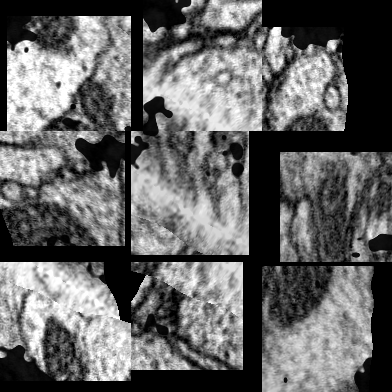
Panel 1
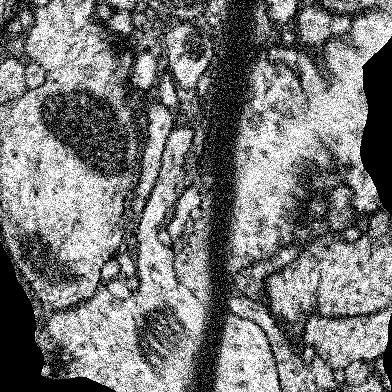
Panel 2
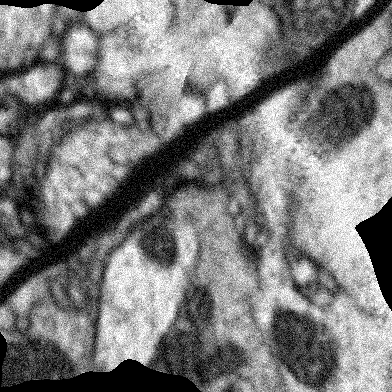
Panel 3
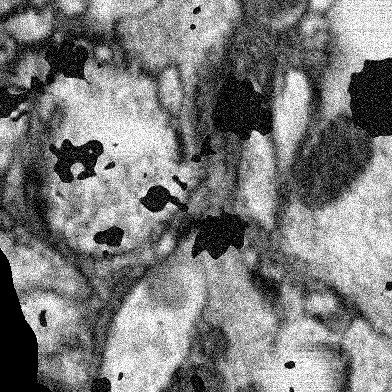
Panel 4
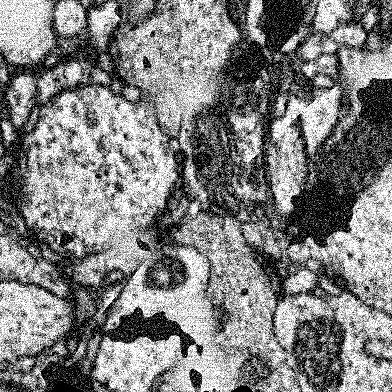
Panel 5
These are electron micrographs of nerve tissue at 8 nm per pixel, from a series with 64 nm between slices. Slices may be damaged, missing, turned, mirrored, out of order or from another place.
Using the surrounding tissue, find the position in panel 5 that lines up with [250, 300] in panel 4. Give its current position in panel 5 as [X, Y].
[251, 276]

